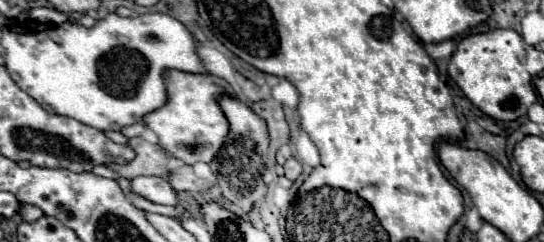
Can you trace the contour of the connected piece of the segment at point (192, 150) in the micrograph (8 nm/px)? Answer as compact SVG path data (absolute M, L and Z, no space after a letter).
M169 69L165 71L165 81L167 81L167 103L155 111L151 111L149 115L143 117L143 123L155 131L155 135L159 137L159 145L175 159L181 159L187 165L193 163L211 163L215 153L219 151L219 147L225 143L227 133L229 133L229 123L217 103L219 95L235 95L233 89L229 85L215 85L213 83L213 75L205 75L205 73L185 73L185 71L177 71L177 69Z

